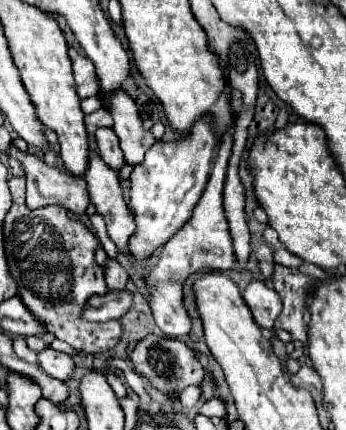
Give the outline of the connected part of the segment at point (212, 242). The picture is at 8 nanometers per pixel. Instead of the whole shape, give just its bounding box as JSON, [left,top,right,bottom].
[144,125,236,337]

